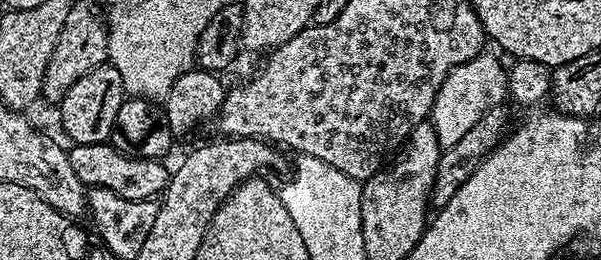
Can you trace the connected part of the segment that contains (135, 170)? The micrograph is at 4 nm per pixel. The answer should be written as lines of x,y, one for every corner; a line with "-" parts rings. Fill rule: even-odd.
110,143
72,144
67,149
67,158
73,172
77,174
77,179
81,179
81,183
86,185
88,190
104,189
121,195
121,199
149,201
158,198
167,188
169,169
163,166
162,160
130,157
117,151

